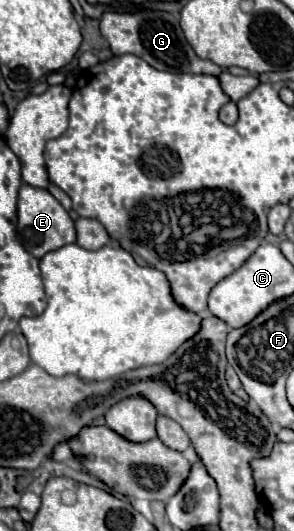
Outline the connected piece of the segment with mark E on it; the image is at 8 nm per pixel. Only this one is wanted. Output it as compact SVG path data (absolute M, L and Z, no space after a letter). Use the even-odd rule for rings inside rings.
M22 185L18 195L18 241L22 247L32 253L36 259L42 259L46 253L56 251L68 243L76 243L76 229L74 221L70 219L68 211L46 191Z

